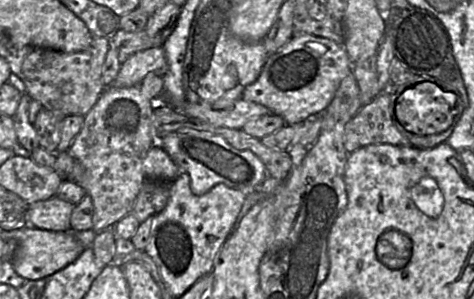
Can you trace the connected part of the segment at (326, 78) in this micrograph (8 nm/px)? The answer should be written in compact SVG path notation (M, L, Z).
M311 34L294 35L278 52L268 56L257 80L244 89L242 99L267 107L287 124L300 123L322 114L331 103L341 81L353 71L353 65L343 45Z

